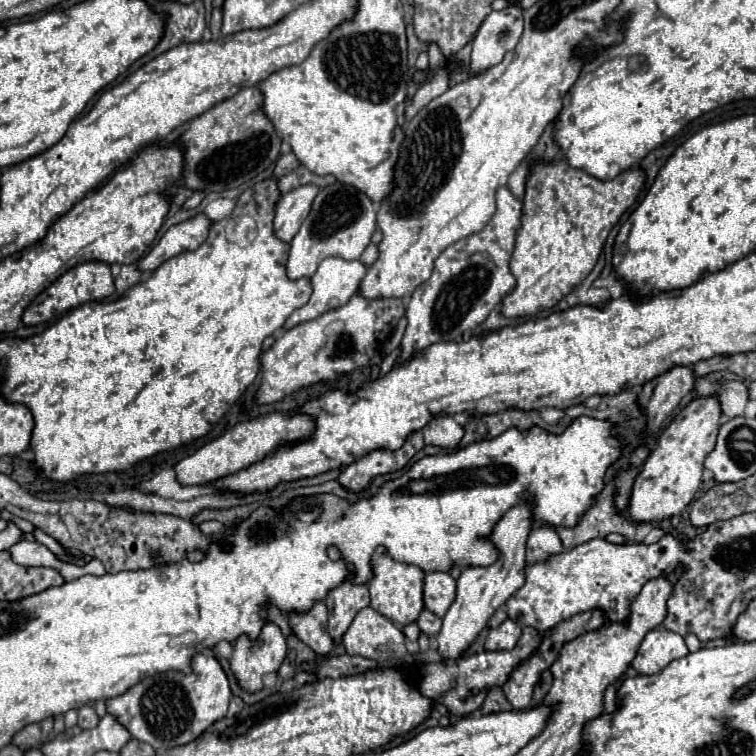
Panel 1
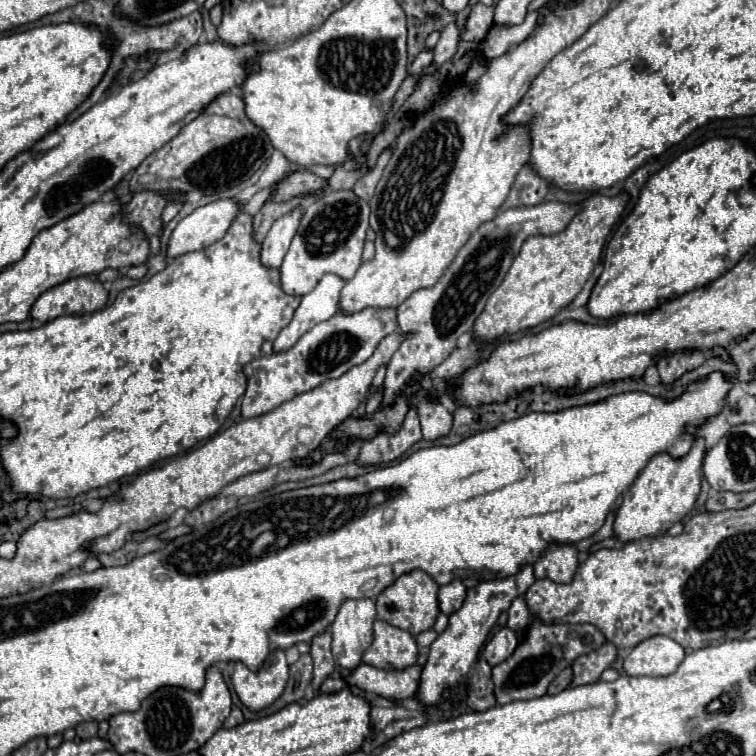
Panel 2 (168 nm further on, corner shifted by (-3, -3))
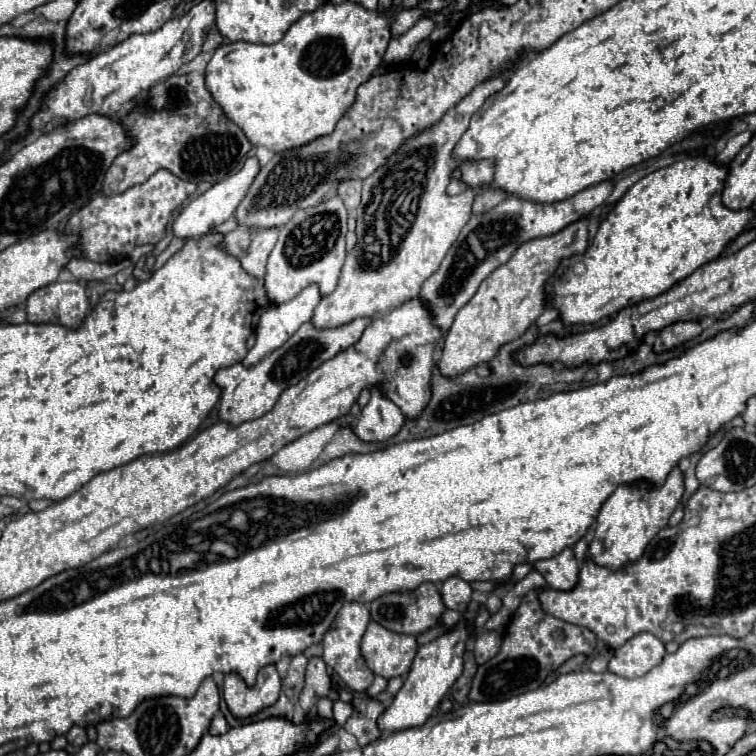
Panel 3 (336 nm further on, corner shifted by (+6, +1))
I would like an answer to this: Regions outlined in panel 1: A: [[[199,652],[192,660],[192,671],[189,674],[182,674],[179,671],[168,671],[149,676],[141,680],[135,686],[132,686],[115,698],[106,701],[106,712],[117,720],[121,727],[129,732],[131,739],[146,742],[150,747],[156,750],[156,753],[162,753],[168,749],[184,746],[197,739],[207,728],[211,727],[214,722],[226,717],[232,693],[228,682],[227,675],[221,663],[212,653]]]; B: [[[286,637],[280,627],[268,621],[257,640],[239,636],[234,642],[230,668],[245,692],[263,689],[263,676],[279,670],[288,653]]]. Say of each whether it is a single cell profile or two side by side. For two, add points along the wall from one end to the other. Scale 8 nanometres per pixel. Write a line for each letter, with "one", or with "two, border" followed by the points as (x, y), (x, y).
A: one
B: one

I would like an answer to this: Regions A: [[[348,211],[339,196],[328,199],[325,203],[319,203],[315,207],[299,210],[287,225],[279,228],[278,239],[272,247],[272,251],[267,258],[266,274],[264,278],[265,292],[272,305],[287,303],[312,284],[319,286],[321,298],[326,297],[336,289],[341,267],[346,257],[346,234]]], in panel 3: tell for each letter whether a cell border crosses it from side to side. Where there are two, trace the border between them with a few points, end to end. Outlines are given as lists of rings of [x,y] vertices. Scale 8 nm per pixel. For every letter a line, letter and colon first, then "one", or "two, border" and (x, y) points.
A: one

